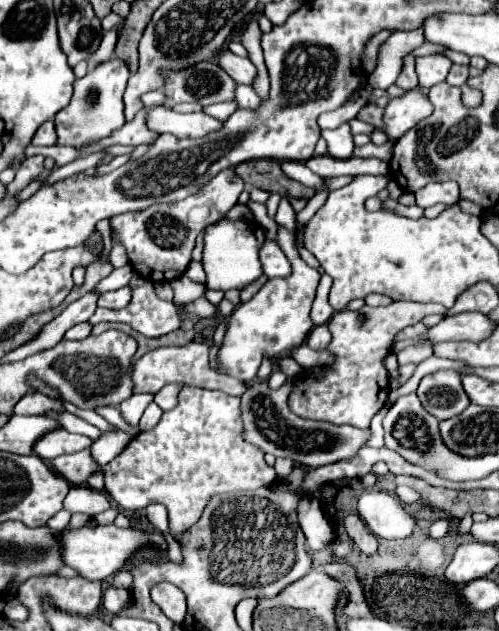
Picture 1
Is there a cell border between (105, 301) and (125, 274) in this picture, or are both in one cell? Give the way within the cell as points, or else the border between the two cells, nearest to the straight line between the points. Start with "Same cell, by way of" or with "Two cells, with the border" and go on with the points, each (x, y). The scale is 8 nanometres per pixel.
Two cells, with the border (101, 295), (104, 294), (104, 292), (116, 291), (122, 287), (129, 285)

